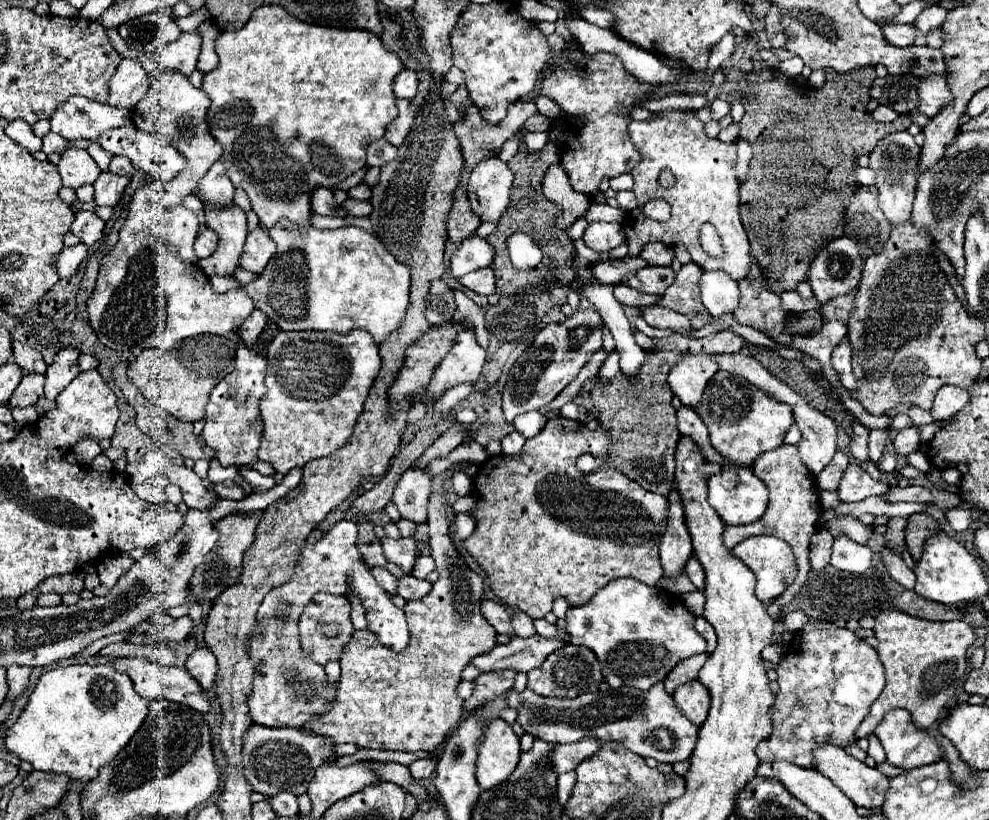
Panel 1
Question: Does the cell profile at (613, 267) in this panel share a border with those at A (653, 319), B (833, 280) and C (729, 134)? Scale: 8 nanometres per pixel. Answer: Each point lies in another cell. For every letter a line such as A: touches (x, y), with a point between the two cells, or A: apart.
A: apart
B: apart
C: apart

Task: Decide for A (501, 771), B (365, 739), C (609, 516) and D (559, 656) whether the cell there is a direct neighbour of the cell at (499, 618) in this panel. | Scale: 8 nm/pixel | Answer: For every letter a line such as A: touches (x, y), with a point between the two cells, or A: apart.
A: apart
B: touches (485, 618)
C: touches (505, 605)
D: apart

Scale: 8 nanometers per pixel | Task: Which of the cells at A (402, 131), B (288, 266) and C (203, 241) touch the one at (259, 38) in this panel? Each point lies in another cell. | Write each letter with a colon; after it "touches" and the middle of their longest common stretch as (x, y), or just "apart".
A: touches (394, 119)
B: touches (290, 221)
C: apart

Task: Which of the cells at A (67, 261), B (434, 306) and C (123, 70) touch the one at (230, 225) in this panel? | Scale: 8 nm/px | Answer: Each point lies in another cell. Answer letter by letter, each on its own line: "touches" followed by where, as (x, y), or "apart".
A: apart
B: apart
C: apart

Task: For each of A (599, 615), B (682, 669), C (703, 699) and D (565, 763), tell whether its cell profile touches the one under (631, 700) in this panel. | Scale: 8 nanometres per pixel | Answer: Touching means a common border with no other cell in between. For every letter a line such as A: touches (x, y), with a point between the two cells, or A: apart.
A: touches (637, 687)
B: touches (665, 690)
C: touches (683, 712)
D: touches (581, 738)

